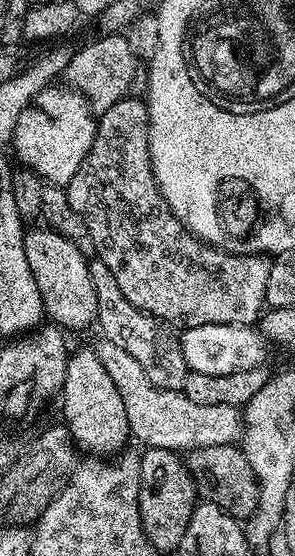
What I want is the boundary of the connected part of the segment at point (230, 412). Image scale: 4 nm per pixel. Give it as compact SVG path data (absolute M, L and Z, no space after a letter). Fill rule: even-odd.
M105 338L99 339L96 351L100 362L104 362L104 370L116 382L116 390L120 390L120 398L124 398L124 410L128 410L128 426L130 435L139 440L146 448L173 448L175 450L193 450L204 446L237 445L242 438L242 412L232 406L200 406L200 402L192 402L183 392L160 390L148 382L148 374L124 350L116 346L116 342Z

